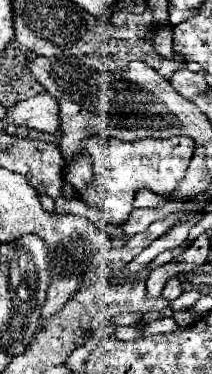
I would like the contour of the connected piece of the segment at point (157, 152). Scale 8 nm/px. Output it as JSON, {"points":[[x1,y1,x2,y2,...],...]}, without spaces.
{"points":[[144,138,134,140,134,142,114,141,112,158,106,158,108,166,108,178,106,178,106,188,94,188,88,186,84,192,80,192,80,200,100,208,102,218,110,224,120,226,132,212,132,190,148,188,154,190,160,196,168,196,176,184,184,178,190,158,192,158,192,140,190,138]]}

